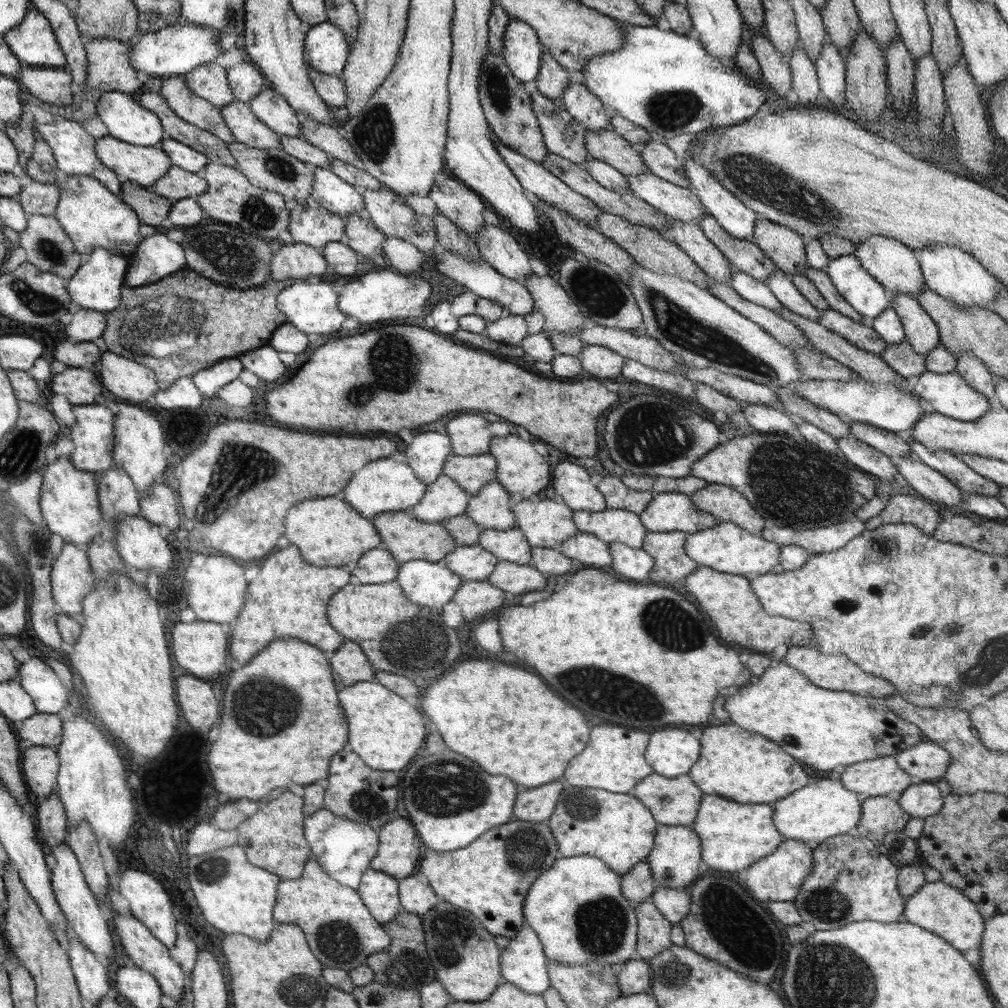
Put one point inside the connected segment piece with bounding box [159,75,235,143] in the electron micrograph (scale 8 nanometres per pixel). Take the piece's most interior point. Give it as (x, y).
(196, 111)

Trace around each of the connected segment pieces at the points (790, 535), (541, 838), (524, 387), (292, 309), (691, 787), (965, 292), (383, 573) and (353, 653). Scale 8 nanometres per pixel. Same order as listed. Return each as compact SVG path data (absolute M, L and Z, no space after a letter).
M854 518L829 527L790 530L766 525L761 537L780 546L801 546L813 554L840 550L850 540L865 531L865 521Z
M516 820L488 830L465 849L440 853L427 848L419 873L438 896L471 912L490 934L514 939L526 924L524 902L529 890L562 857L558 848L556 836L548 826Z
M384 326L380 330L370 330L366 334L356 334L356 336L346 336L346 338L340 338L340 340L334 340L334 342L328 342L324 346L316 348L310 360L306 361L306 364L300 368L300 372L296 372L292 376L292 380L288 380L286 384L282 384L278 390L270 390L266 392L266 412L268 416L278 422L280 426L288 426L292 430L320 430L320 432L330 432L330 434L364 434L364 432L392 432L396 434L398 430L402 428L416 428L418 424L430 424L430 422L436 422L438 418L450 414L450 412L490 412L490 414L496 414L516 426L524 426L530 434L538 436L540 440L546 442L546 444L552 444L554 448L558 448L561 452L570 454L572 456L596 456L598 452L598 434L596 434L596 420L598 416L602 416L602 412L606 412L610 406L614 406L618 402L618 394L616 392L608 392L604 387L604 384L600 384L596 378L591 378L580 382L580 380L560 380L552 376L548 378L540 378L532 372L526 372L522 370L520 366L512 364L504 360L498 360L494 356L490 356L489 353L482 354L482 352L476 352L468 346L462 346L462 344L456 344L452 340L440 336L440 334L434 334L430 332L430 329L418 328L418 326Z
M320 280L317 284L296 283L282 289L277 296L277 306L288 316L289 323L304 332L304 334L324 335L338 330L342 323L349 317L339 307L338 292L334 286Z
M652 773L634 786L630 794L650 810L658 825L692 826L702 802L703 792L693 783L688 774L666 778L661 774Z
M931 244L920 250L914 249L920 268L927 284L938 296L955 302L958 306L979 306L989 308L998 293L1005 288L975 258L967 252L950 244Z
M381 547L365 553L350 573L356 584L386 584L397 577L399 563L386 548Z
M346 640L345 644L332 654L330 664L333 675L341 686L352 686L357 682L377 682L375 679L377 671L358 643Z

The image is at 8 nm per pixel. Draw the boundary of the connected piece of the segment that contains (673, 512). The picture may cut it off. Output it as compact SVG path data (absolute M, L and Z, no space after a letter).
M656 493L639 517L646 530L661 533L695 533L719 522L696 508L687 494L680 493Z

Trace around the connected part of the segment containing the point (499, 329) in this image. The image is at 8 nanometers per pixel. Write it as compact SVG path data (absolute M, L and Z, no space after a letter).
M506 314L503 318L488 323L483 334L496 342L514 346L521 346L524 338L529 336L525 318L517 314Z

